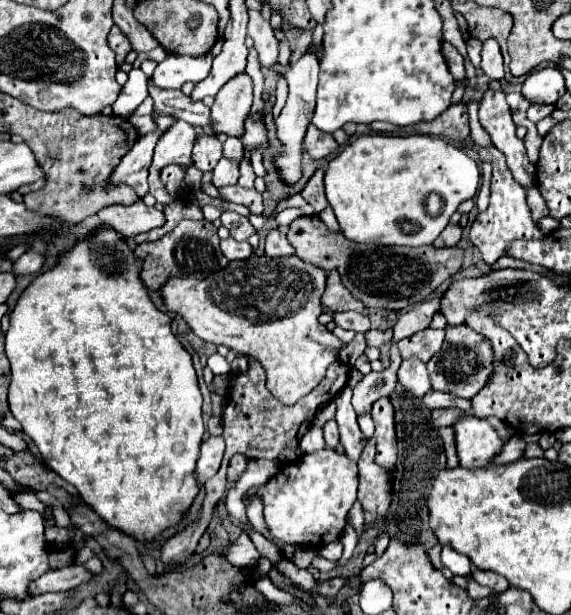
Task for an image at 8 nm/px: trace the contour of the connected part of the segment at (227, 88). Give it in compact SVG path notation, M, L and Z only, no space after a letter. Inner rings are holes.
M238 74L216 94L216 102L210 108L212 134L226 134L240 138L244 132L244 120L252 106L252 80L250 76Z

